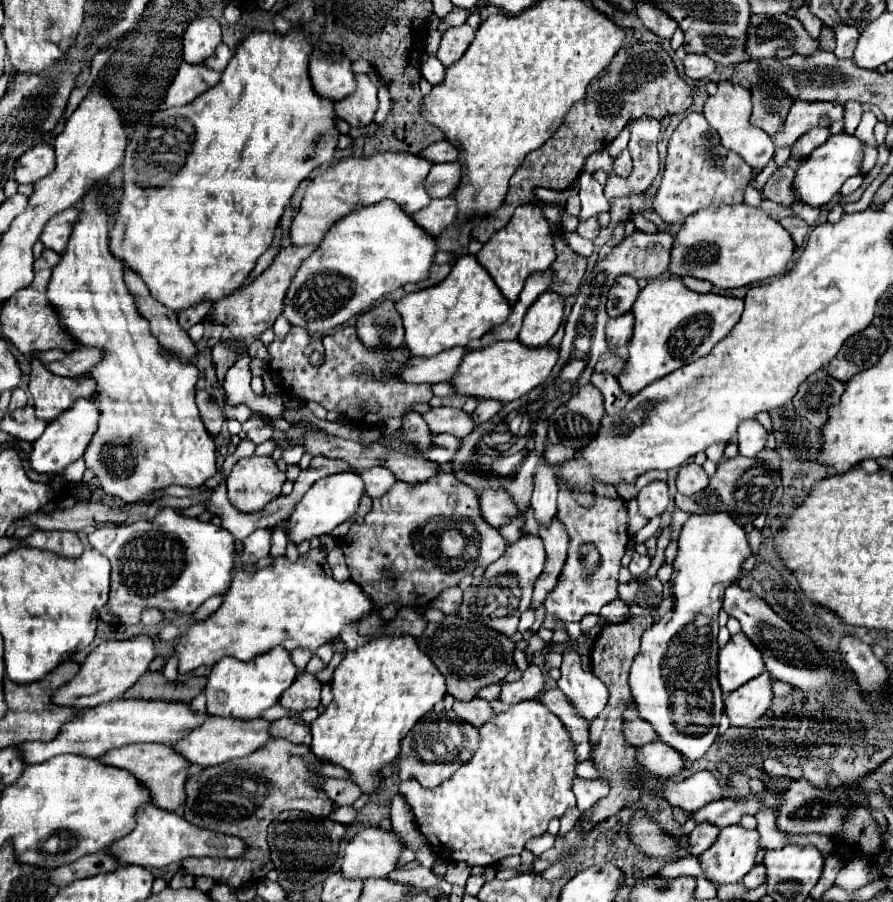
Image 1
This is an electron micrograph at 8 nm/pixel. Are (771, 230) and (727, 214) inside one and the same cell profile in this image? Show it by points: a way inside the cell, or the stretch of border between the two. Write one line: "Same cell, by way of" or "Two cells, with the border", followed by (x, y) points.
Same cell, by way of (742, 230)

